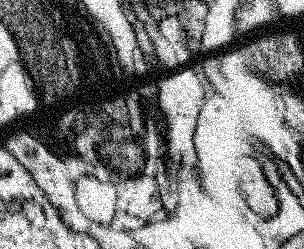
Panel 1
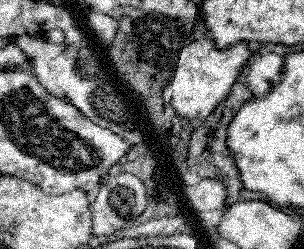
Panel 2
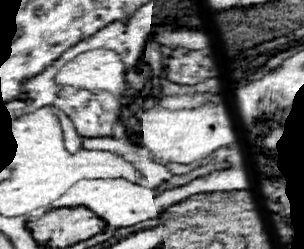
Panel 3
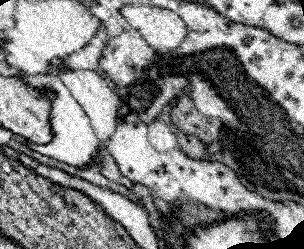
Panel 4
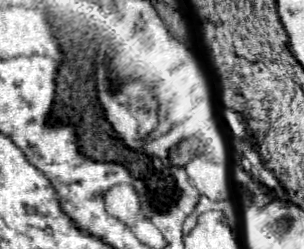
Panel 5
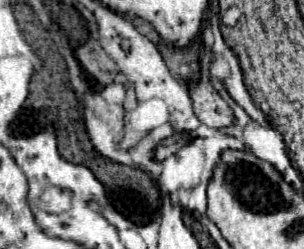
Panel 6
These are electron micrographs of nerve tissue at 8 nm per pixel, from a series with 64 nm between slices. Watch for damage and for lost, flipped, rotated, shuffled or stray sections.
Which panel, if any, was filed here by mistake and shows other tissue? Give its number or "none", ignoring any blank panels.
2

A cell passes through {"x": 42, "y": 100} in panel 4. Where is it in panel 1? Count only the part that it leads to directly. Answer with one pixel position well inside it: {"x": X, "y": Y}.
{"x": 260, "y": 197}

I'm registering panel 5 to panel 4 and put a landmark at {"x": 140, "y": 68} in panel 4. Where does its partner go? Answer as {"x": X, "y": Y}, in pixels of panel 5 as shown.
{"x": 164, "y": 179}

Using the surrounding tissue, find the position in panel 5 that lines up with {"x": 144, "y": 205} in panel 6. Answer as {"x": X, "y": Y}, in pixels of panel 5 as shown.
{"x": 169, "y": 204}

